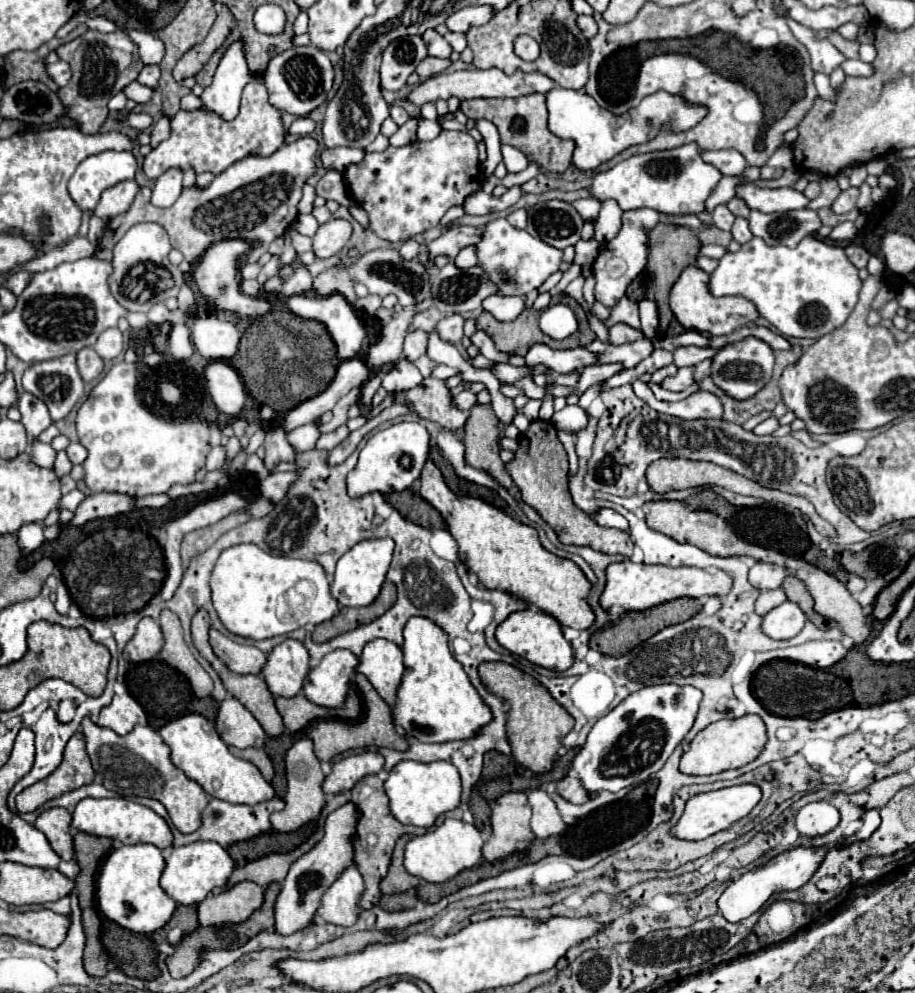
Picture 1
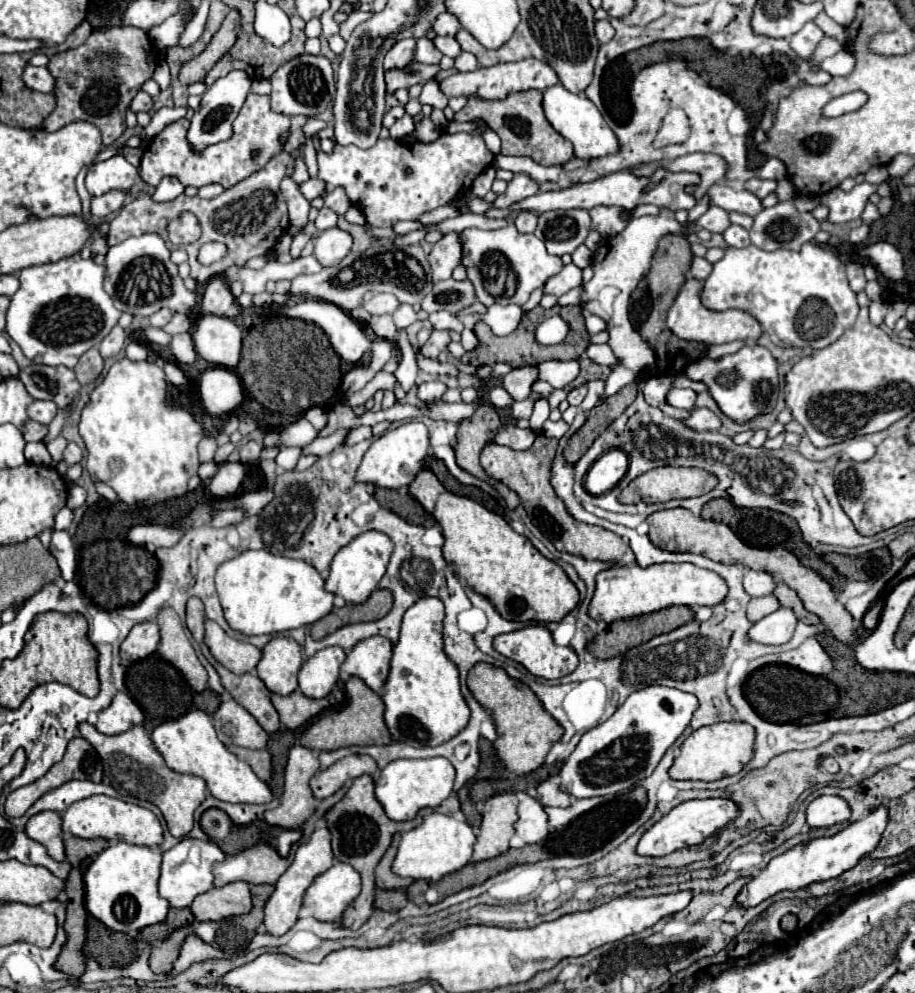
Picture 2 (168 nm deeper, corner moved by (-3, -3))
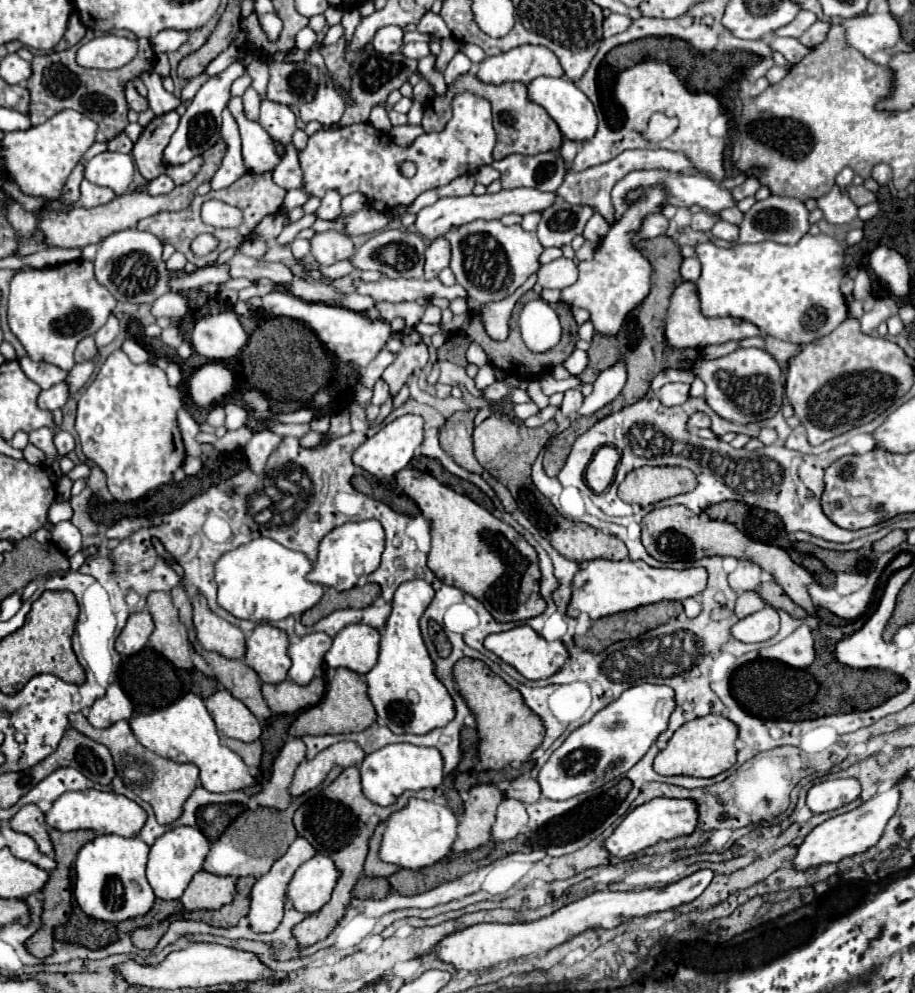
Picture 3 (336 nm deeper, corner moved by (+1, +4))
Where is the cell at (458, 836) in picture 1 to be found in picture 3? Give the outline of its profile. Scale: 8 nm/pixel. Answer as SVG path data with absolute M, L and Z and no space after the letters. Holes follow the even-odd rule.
M411 798L407 808L395 812L387 820L387 830L383 834L379 856L383 862L395 864L407 870L421 870L421 868L433 866L451 854L453 842L457 838L457 824L459 822L455 814L447 806L429 802L429 800Z

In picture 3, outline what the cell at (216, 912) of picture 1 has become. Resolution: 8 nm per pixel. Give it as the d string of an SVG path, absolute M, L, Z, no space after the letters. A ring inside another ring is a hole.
M205 870L197 872L181 896L185 910L219 910L233 902L237 892L231 876L215 876Z

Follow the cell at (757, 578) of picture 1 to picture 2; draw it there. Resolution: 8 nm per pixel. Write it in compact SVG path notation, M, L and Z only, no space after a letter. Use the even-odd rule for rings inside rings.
M751 569L743 579L743 589L751 597L763 597L763 595L771 595L773 593L775 581L773 581L773 577L769 573Z

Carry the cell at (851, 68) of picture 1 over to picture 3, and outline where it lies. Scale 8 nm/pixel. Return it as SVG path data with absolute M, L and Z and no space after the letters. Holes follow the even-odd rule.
M769 36L769 44L773 50L781 52L791 64L801 62L805 54L809 54L809 48L803 46L797 38L779 38L779 36Z

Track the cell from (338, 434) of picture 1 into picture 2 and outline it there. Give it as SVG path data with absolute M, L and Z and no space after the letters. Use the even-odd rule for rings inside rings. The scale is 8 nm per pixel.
M355 427L347 439L347 445L355 445L359 441L365 441L365 439L371 439L373 437L373 431L371 427Z

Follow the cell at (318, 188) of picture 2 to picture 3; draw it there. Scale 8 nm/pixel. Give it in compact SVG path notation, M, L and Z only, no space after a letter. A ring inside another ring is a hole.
M292 142L286 146L285 156L275 166L273 180L285 190L299 190L299 188L303 188L303 174L301 174L299 158L297 158L297 151Z

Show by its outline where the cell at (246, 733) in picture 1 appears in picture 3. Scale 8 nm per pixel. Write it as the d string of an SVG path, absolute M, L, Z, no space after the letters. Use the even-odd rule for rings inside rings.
M217 690L205 702L211 718L217 724L217 730L229 738L241 742L253 742L261 736L261 724L251 714L251 710L227 690Z

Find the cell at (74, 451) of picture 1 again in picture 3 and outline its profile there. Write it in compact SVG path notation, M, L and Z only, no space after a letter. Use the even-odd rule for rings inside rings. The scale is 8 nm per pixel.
M57 432L57 436L55 436L55 448L57 448L57 452L59 454L67 454L67 452L71 452L73 448L75 448L75 440L73 440L73 436L69 434L69 432Z

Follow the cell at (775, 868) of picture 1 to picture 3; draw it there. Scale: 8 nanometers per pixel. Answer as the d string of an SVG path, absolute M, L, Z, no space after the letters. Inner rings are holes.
M891 788L889 792L877 794L871 800L863 802L859 808L839 814L835 818L825 820L823 824L815 826L805 840L797 846L797 854L793 858L793 868L795 870L809 870L809 868L817 868L821 864L837 864L847 856L855 856L861 854L865 850L869 850L871 846L875 846L883 834L883 828L887 824L887 820L893 816L895 808L899 804L899 790Z

